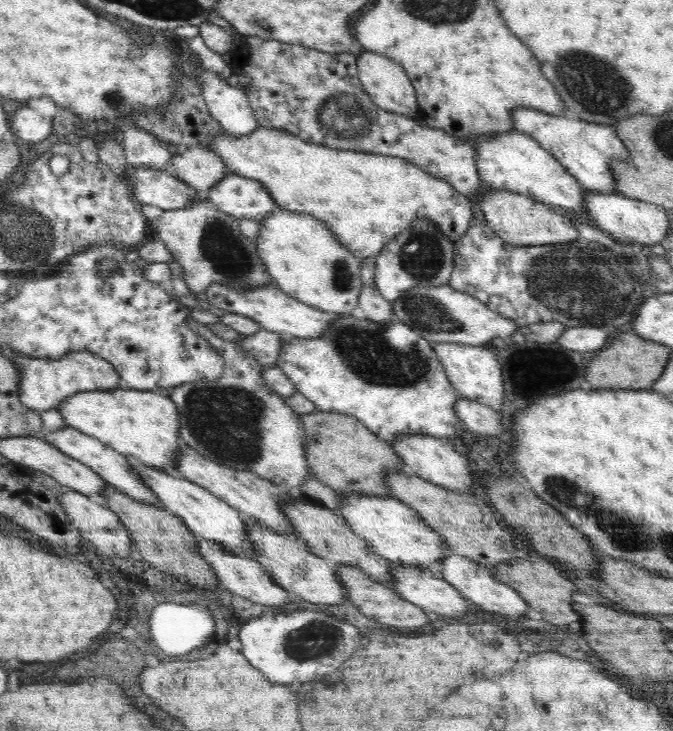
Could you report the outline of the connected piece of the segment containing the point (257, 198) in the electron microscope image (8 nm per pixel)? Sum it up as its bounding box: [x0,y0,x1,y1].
[206,173,279,220]

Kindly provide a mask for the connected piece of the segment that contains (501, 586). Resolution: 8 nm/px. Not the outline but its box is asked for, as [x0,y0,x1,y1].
[438,555,528,620]

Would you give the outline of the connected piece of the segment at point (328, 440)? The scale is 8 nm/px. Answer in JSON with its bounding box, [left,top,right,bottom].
[300,412,405,497]

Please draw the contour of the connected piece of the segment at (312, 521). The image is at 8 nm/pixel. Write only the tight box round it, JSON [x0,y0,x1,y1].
[281,499,396,585]

